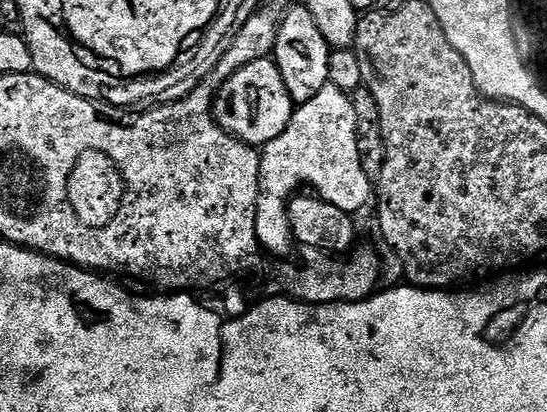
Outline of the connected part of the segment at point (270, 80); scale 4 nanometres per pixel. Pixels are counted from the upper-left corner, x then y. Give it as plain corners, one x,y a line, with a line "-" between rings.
272,57
260,58
236,70
221,85
213,99
213,116
228,134
254,148
264,148
275,136
287,128
295,109
293,98
283,84
276,61

